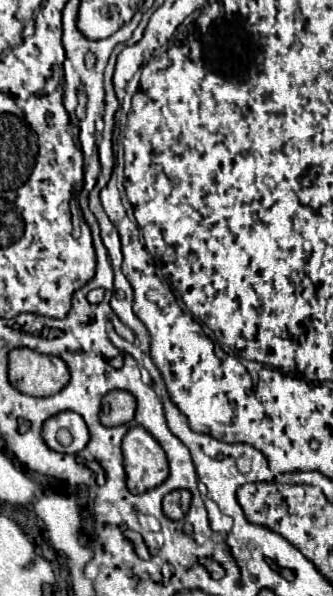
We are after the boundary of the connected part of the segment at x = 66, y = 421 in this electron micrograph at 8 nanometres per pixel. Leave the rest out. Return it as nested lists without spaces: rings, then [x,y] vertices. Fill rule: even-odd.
[[[61,412],[61,414],[55,414],[51,416],[45,424],[43,424],[43,440],[45,444],[55,450],[55,452],[65,452],[65,454],[75,454],[79,450],[83,450],[89,442],[89,430],[87,430],[87,424],[85,420],[75,414],[75,412]],[[59,428],[67,428],[73,436],[73,442],[69,446],[61,446],[55,438],[57,430]]]

